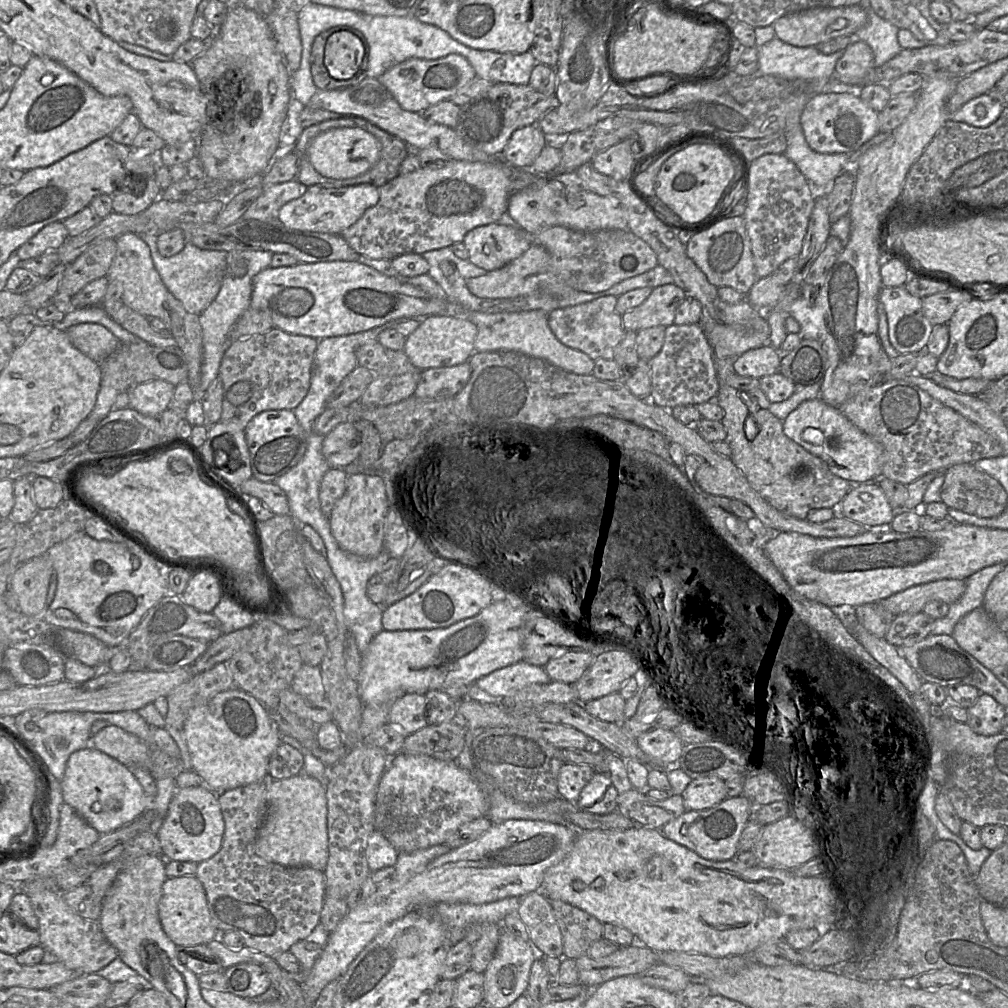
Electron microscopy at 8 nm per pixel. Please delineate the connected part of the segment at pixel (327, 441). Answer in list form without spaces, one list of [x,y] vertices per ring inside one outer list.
[[[352,422],[341,423],[324,436],[322,453],[331,468],[346,467],[360,450],[361,435]]]

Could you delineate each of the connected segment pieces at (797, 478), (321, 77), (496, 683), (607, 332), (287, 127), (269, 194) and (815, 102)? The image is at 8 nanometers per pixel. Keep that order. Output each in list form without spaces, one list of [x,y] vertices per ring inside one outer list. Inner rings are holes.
[[[717,359],[720,389],[715,398],[724,410],[721,420],[727,433],[724,441],[732,449],[734,464],[768,503],[786,515],[806,519],[812,509],[837,507],[853,484],[833,474],[821,458],[787,437],[783,431],[783,421],[769,409],[763,409],[754,402],[747,406],[740,397],[740,391],[726,384],[726,378],[736,373],[734,359]]]
[[[336,26],[315,37],[311,49],[310,65],[313,82],[318,90],[338,90],[351,87],[359,84],[368,76],[367,69],[369,52],[365,53],[362,65],[356,75],[349,80],[338,81],[334,79],[330,76],[324,64],[324,51],[328,38],[336,32],[347,31],[349,29],[350,27],[348,26]]]
[[[520,661],[477,680],[469,687],[464,699],[496,704],[499,703],[500,699],[509,697],[529,685],[549,682],[551,680],[544,667]]]
[[[603,296],[589,302],[558,308],[547,314],[548,325],[564,345],[584,352],[592,359],[613,359],[614,349],[622,340],[625,329],[621,315],[616,312],[617,297]]]
[[[291,92],[286,118],[282,124],[280,132],[279,145],[275,153],[275,158],[272,164],[288,153],[293,153],[296,143],[303,131],[300,124],[300,113],[307,107],[295,98]]]
[[[296,179],[264,186],[262,194],[249,206],[241,219],[269,221],[277,219],[280,208],[287,202],[301,197],[307,187]]]
[[[823,91],[805,105],[800,122],[808,145],[818,153],[856,152],[879,132],[878,113],[866,105],[856,92]]]

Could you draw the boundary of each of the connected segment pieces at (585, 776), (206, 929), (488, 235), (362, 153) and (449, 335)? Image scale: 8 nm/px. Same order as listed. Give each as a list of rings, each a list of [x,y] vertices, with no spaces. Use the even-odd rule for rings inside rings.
[[[564,763],[558,774],[557,786],[561,798],[576,803],[582,789],[595,773],[587,764]]]
[[[196,876],[167,877],[162,885],[158,915],[163,930],[177,946],[207,944],[219,937],[210,915],[205,890]]]
[[[496,222],[469,231],[463,239],[463,244],[469,254],[468,261],[490,272],[500,269],[520,257],[531,247],[533,238],[522,228],[506,226]]]
[[[332,128],[316,136],[308,145],[306,156],[314,169],[324,177],[348,179],[371,169],[380,156],[380,142],[360,128]]]
[[[427,316],[418,328],[406,337],[404,353],[417,370],[449,367],[464,363],[474,354],[477,327],[469,320],[457,316]]]

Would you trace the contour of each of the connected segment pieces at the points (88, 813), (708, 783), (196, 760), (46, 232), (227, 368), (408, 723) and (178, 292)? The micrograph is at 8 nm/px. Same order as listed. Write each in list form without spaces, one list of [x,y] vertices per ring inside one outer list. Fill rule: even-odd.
[[[93,747],[70,755],[60,785],[64,803],[70,805],[100,835],[119,829],[149,806],[149,797],[130,770]]]
[[[716,776],[692,779],[681,794],[686,810],[711,808],[727,798],[724,780]]]
[[[237,687],[227,691],[220,692],[206,703],[194,707],[189,712],[185,720],[184,732],[185,732],[187,747],[191,758],[192,769],[202,778],[204,785],[207,786],[208,789],[210,789],[213,793],[217,795],[223,794],[228,790],[232,790],[249,784],[253,784],[257,782],[265,782],[268,779],[267,770],[268,770],[269,760],[273,752],[281,743],[281,734],[278,730],[277,724],[270,716],[269,710],[251,694]]]
[[[56,221],[43,227],[35,236],[22,244],[16,254],[21,261],[40,256],[48,251],[57,251],[68,238],[63,221]]]
[[[278,328],[239,339],[224,353],[219,377],[223,383],[220,421],[245,429],[249,421],[266,410],[293,410],[306,396],[318,340],[292,335]]]
[[[404,694],[392,704],[388,723],[395,725],[405,736],[414,734],[428,725],[425,709],[425,694]]]
[[[158,234],[138,235],[148,245],[154,266],[169,292],[184,305],[187,311],[200,315],[220,291],[228,252],[205,250],[187,242],[184,249],[176,255],[164,257],[157,248]]]

